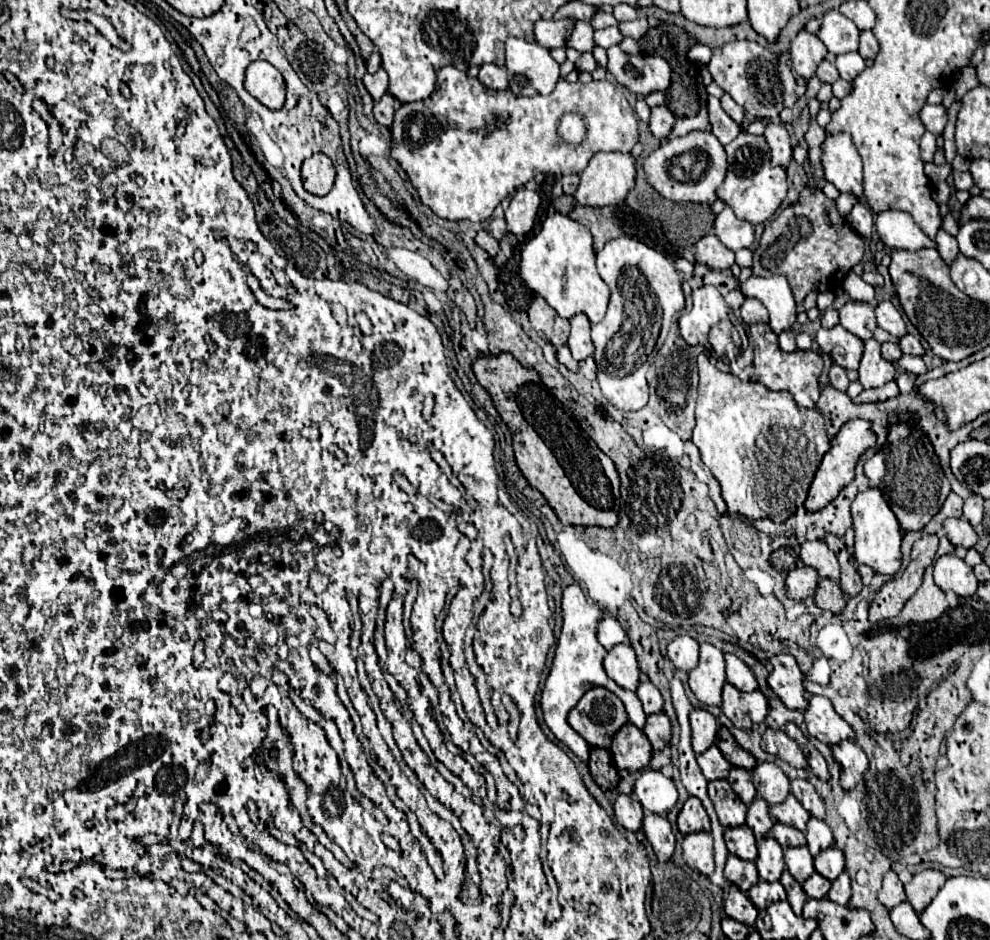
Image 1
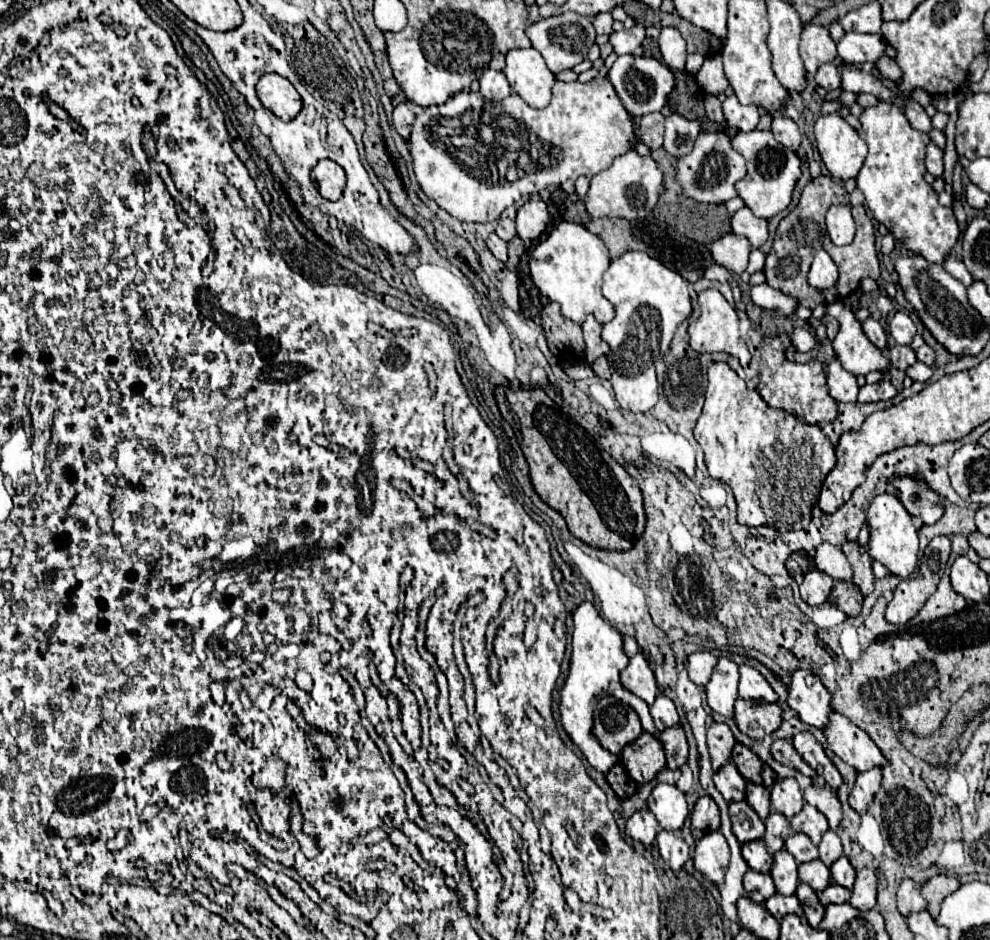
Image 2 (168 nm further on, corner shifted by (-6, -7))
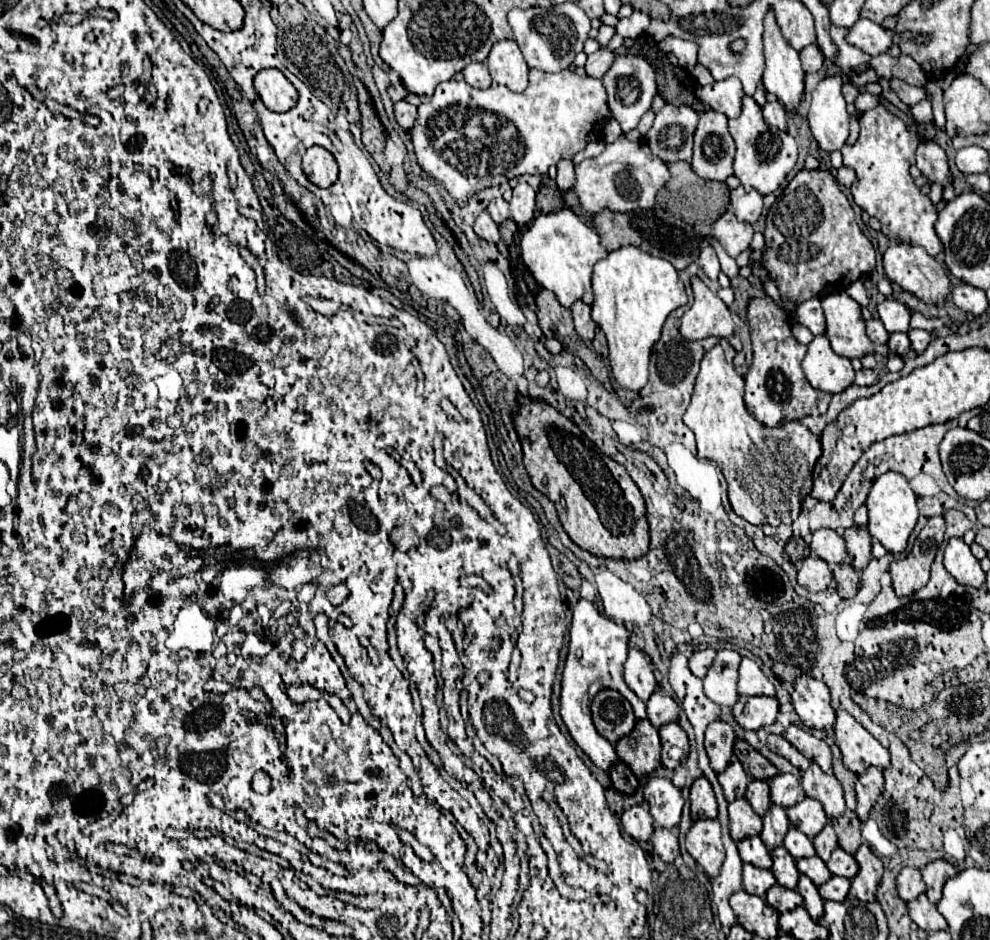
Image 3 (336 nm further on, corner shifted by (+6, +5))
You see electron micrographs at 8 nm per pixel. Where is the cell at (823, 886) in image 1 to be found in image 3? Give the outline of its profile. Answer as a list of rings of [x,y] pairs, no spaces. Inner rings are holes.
[[[833,876],[829,882],[819,886],[819,894],[823,900],[833,900],[833,902],[843,902],[847,898],[847,892],[851,888],[851,880],[847,878],[837,878]]]

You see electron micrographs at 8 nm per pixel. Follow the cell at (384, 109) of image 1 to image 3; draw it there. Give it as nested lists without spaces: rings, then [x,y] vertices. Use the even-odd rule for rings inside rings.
[[[397,102],[395,104],[395,118],[401,128],[411,130],[415,124],[415,118],[417,118],[417,106],[413,106],[409,102]]]

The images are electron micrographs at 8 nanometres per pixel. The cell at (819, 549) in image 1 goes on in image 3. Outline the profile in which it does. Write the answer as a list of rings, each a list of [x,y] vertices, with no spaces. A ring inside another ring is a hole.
[[[821,528],[813,534],[813,542],[811,542],[811,554],[819,556],[821,560],[825,560],[829,566],[835,564],[843,564],[847,562],[847,548],[845,548],[845,540],[843,536],[839,536],[835,530],[829,528]]]

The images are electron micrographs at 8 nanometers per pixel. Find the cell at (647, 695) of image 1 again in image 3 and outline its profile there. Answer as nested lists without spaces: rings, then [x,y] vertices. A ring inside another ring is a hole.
[[[659,688],[647,702],[647,718],[655,728],[679,722],[679,706],[669,694]]]

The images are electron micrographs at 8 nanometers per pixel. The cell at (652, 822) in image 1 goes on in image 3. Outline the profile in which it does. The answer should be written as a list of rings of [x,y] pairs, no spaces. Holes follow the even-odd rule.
[[[655,828],[651,844],[655,852],[661,856],[663,862],[673,862],[675,856],[679,854],[679,840],[677,840],[677,830],[665,830],[665,828]]]

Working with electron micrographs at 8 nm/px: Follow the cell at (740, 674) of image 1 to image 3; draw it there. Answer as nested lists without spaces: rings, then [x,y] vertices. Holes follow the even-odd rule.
[[[751,658],[741,660],[739,694],[743,694],[743,696],[775,696],[775,686],[767,680],[767,676],[761,672],[761,668]]]

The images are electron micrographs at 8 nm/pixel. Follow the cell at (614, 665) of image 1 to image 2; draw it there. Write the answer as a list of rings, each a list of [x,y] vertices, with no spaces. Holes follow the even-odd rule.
[[[635,654],[627,668],[621,672],[621,684],[633,692],[635,696],[639,696],[641,700],[645,700],[647,704],[651,704],[655,700],[657,692],[657,682],[653,676],[653,670],[649,668],[647,660],[643,658],[643,654]]]

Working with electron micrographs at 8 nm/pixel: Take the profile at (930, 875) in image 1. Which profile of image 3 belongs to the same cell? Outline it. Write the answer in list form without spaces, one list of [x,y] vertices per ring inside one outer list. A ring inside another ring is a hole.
[[[935,860],[935,862],[929,862],[923,870],[923,882],[927,884],[927,896],[933,904],[937,904],[941,900],[941,890],[943,890],[943,884],[957,874],[957,868],[945,860]]]

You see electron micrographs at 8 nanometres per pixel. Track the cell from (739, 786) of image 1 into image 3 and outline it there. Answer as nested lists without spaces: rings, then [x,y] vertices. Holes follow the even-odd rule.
[[[753,780],[753,782],[749,784],[749,790],[747,790],[747,800],[749,800],[749,804],[753,806],[753,810],[755,810],[759,816],[765,816],[765,812],[767,812],[769,806],[771,806],[769,784],[767,784],[767,782],[761,782],[761,780]]]

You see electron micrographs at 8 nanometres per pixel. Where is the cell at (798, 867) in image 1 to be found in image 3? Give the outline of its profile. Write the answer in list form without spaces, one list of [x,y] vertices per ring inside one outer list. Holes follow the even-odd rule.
[[[811,856],[811,858],[797,860],[797,868],[799,868],[801,874],[809,876],[815,886],[821,886],[821,884],[825,884],[831,878],[829,868],[825,866],[825,862],[819,856]]]

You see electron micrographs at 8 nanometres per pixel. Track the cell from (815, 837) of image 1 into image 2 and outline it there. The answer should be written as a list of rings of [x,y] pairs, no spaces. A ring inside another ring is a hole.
[[[827,830],[819,842],[819,858],[825,866],[831,866],[837,858],[843,856],[843,848],[841,848],[841,840],[833,830]]]

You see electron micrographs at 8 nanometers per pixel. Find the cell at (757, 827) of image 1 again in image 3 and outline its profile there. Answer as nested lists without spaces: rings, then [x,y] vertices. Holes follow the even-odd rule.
[[[773,804],[769,808],[769,812],[763,818],[763,832],[761,832],[761,840],[765,842],[765,846],[769,850],[777,848],[783,844],[785,836],[789,832],[789,818],[785,814],[785,810],[777,804]]]

